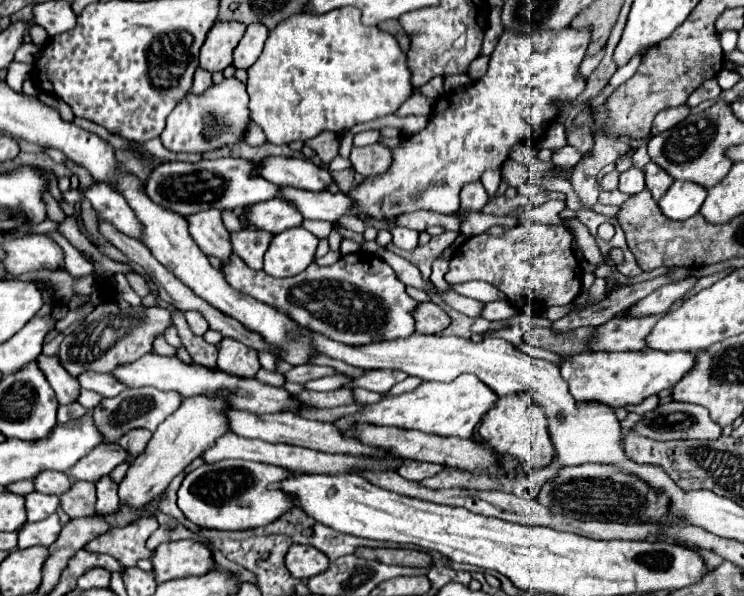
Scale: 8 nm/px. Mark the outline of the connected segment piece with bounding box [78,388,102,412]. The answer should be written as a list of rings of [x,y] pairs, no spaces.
[[[82,388],[82,392],[80,392],[80,396],[78,396],[78,402],[80,402],[86,410],[90,410],[90,412],[96,408],[96,404],[100,404],[100,400],[102,400],[100,394],[88,392],[88,390],[84,390],[84,388]]]

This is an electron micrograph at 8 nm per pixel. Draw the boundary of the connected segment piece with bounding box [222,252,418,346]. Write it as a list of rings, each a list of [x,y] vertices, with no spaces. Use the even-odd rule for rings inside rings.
[[[232,252],[228,262],[222,264],[222,274],[226,282],[296,320],[314,332],[338,340],[342,344],[368,344],[376,340],[392,340],[394,336],[410,336],[414,332],[412,312],[416,300],[404,292],[404,284],[396,278],[394,270],[370,252],[356,252],[340,256],[332,266],[318,266],[316,262],[308,266],[298,276],[272,278],[262,270],[252,270],[244,260]],[[352,284],[352,286],[346,286]]]

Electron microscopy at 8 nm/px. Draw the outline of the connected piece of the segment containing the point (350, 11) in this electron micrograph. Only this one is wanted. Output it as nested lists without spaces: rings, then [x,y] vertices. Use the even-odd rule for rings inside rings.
[[[352,6],[336,8],[324,14],[292,14],[270,30],[270,36],[264,24],[250,24],[234,50],[234,66],[248,68],[246,88],[250,96],[252,120],[262,126],[268,142],[272,144],[290,144],[296,140],[306,142],[324,130],[344,134],[354,124],[394,114],[400,104],[414,94],[408,56],[400,50],[396,36],[380,30],[378,26],[364,26],[362,12]]]

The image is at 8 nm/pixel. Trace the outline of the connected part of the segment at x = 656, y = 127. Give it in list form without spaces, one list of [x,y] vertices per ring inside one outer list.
[[[682,104],[682,106],[676,106],[676,108],[668,108],[664,112],[660,112],[652,124],[652,134],[658,134],[658,132],[664,132],[672,126],[676,126],[680,120],[684,120],[686,116],[690,114],[690,106],[688,104]]]

